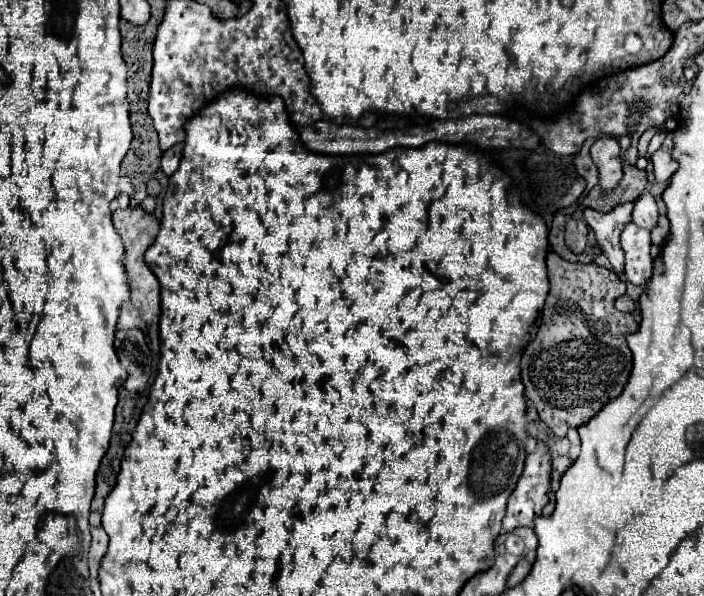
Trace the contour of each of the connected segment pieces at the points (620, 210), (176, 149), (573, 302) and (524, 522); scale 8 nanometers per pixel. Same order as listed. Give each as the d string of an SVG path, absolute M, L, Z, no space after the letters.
M632 202L616 206L614 210L602 214L596 210L582 210L584 214L584 222L590 226L590 230L594 232L596 244L602 248L602 254L608 258L608 262L614 266L614 270L623 272L624 270L624 252L620 248L618 242L618 234L622 232L622 226L626 226L630 222L630 210L632 210Z
M174 144L170 150L164 152L162 162L160 162L160 168L164 170L166 176L170 176L170 174L174 174L178 170L180 158L182 158L182 148L184 148L184 144Z
M548 252L546 270L550 292L538 332L522 354L522 384L526 388L526 398L536 406L538 416L556 436L564 438L570 426L578 428L586 424L604 404L622 392L632 370L632 352L626 344L626 334L636 330L638 324L632 314L614 308L614 298L626 292L626 282L614 270L598 266L596 262L568 262L556 252Z
M544 442L536 444L536 450L526 456L522 476L516 484L516 490L508 498L506 516L502 520L502 530L510 532L518 526L534 526L534 518L540 516L542 508L550 502L550 472L552 458Z

